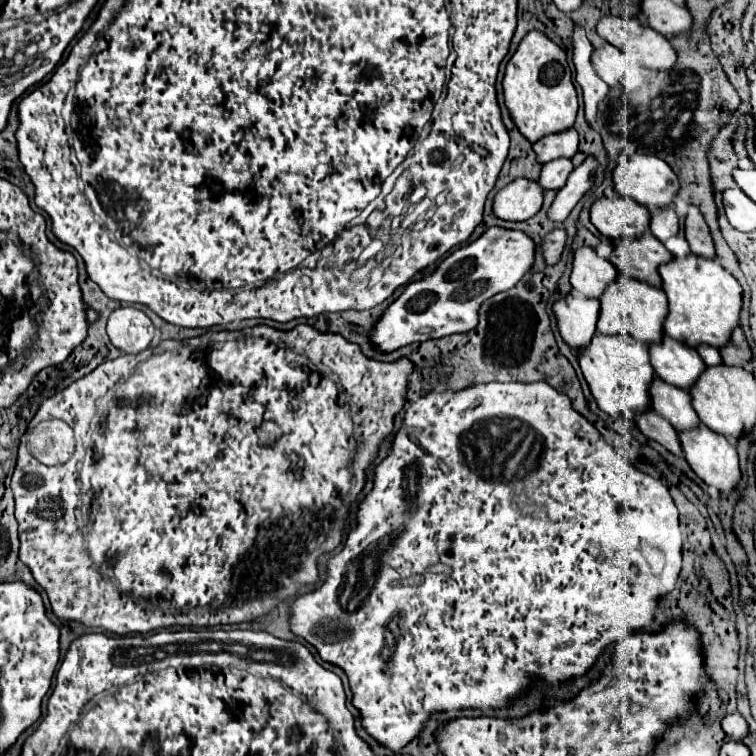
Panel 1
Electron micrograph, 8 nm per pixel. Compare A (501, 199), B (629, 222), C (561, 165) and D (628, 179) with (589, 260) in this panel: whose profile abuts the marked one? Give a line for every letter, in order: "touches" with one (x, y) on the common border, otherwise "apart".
A: apart
B: apart
C: apart
D: apart

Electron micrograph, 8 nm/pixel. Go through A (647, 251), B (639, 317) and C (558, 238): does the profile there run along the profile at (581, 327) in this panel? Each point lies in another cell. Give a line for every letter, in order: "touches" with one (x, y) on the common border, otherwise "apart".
A: apart
B: touches (599, 310)
C: apart

